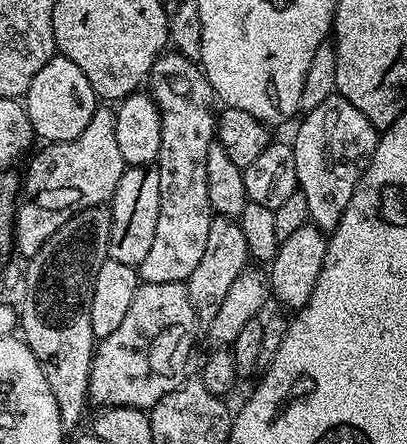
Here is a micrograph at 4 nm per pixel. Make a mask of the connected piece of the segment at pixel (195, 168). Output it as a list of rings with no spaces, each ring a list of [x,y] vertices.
[[[172,50],[166,51],[153,63],[153,70],[149,73],[147,81],[148,91],[151,93],[157,109],[161,115],[161,137],[159,138],[159,154],[157,155],[155,166],[159,170],[159,222],[155,222],[155,239],[151,242],[151,250],[147,253],[147,258],[139,266],[139,276],[144,283],[154,284],[155,282],[185,282],[188,281],[191,270],[199,266],[199,261],[203,259],[203,249],[207,247],[207,234],[211,230],[211,222],[214,218],[211,198],[207,198],[207,150],[215,143],[215,97],[213,87],[210,86],[209,80],[204,72],[201,71],[200,63],[188,60],[185,56],[180,56]]]

